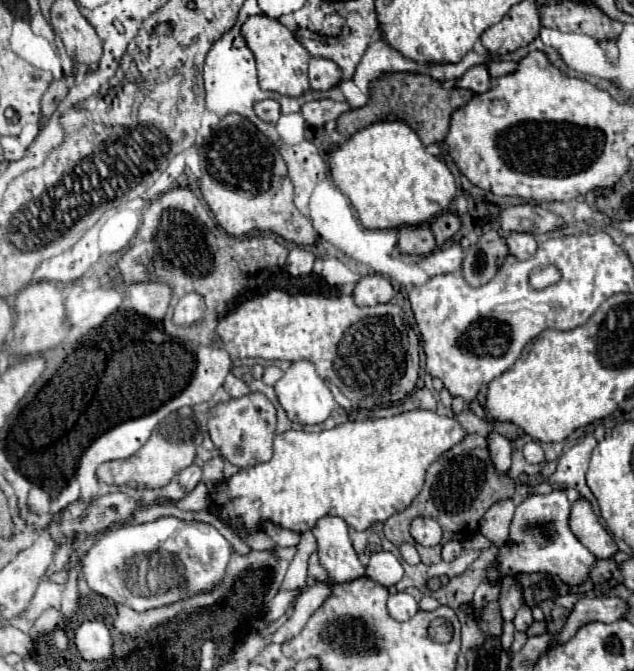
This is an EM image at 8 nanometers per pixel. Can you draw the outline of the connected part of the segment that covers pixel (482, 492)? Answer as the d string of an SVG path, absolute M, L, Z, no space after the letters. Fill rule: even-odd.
M466 434L462 442L446 450L446 454L442 454L434 464L430 464L430 468L426 470L426 482L422 492L414 498L414 502L404 512L398 512L384 522L384 534L396 546L404 542L412 544L418 550L424 564L436 564L440 562L442 546L436 544L432 548L424 548L418 542L414 542L408 530L414 518L418 516L434 518L442 526L442 532L444 532L442 542L466 540L478 532L480 518L494 502L512 498L512 496L514 496L514 482L510 480L510 476L500 476L496 472L486 448L486 438L478 434ZM454 478L480 478L480 480L454 480Z

